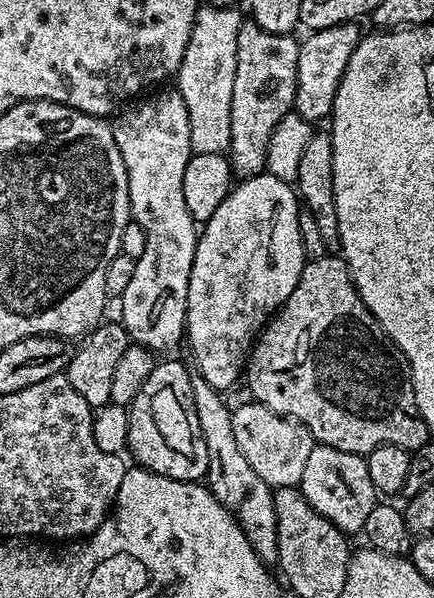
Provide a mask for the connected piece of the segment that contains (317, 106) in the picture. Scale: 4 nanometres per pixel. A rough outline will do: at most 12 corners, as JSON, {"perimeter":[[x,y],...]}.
{"perimeter":[[342,22],[299,42],[294,113],[330,119],[361,37]]}

